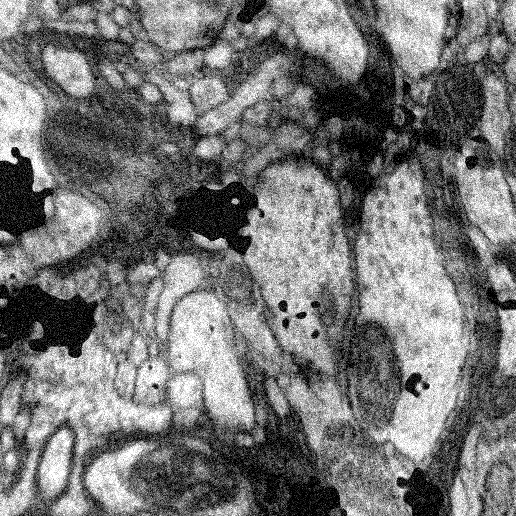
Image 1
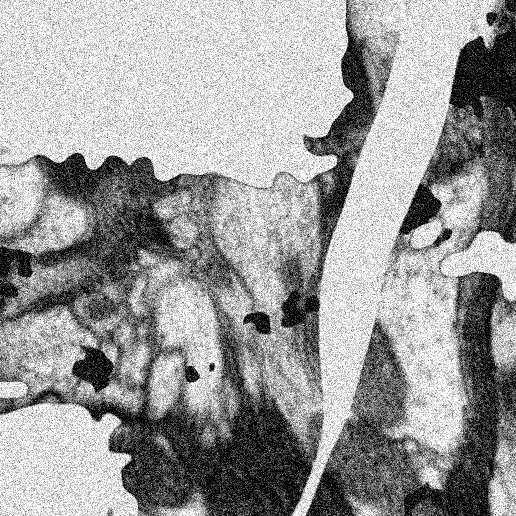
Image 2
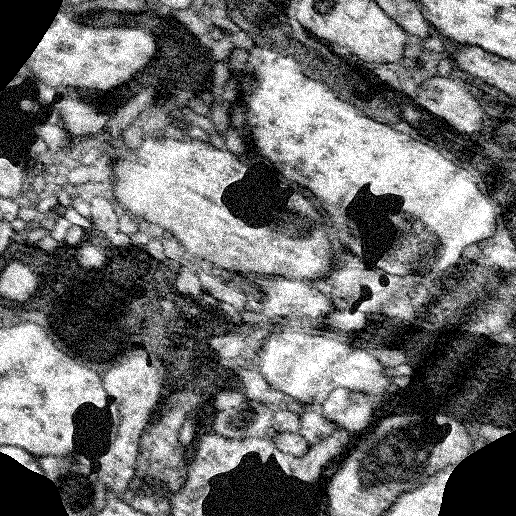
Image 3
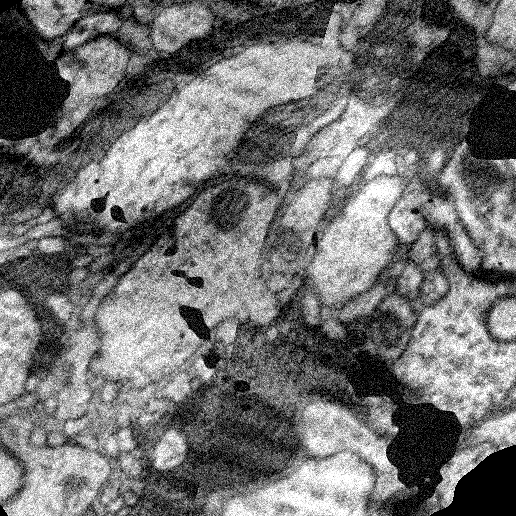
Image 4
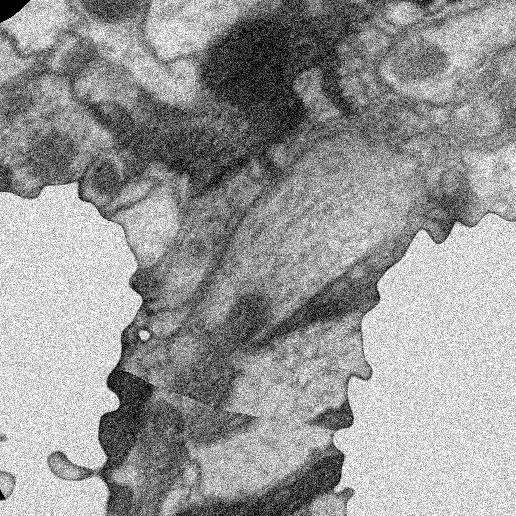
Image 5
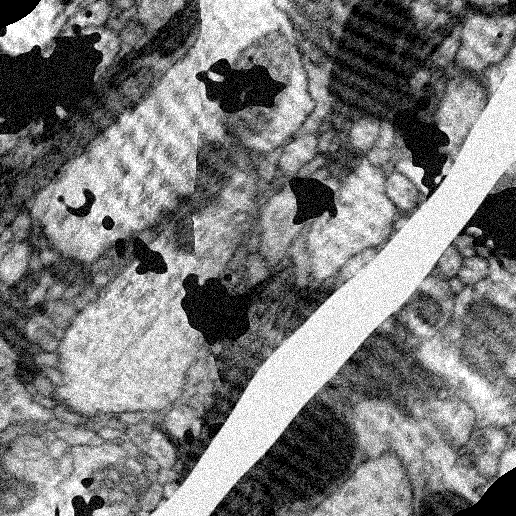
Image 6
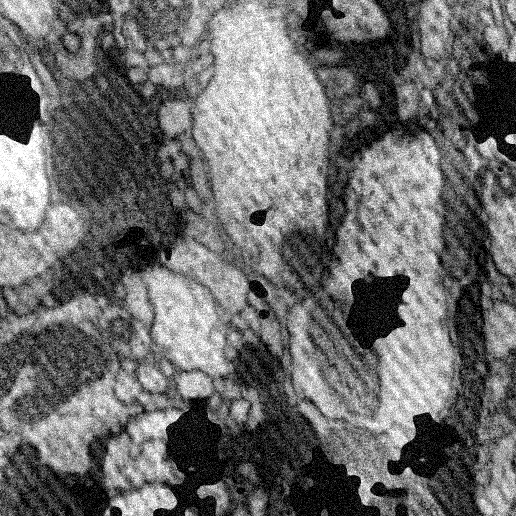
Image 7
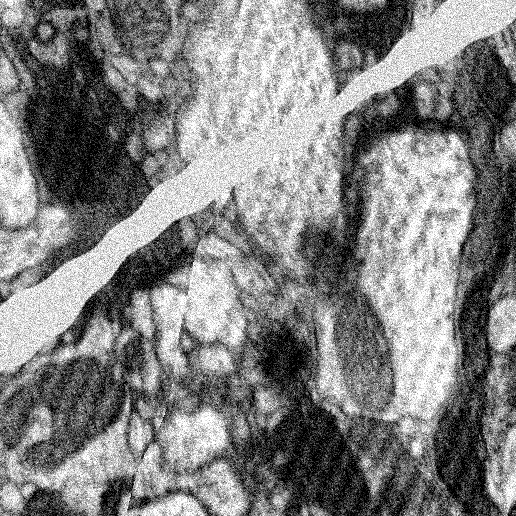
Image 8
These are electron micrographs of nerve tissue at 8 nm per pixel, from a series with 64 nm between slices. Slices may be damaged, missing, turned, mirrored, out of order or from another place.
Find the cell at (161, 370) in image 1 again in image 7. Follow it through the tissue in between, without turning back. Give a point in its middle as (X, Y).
(151, 402)

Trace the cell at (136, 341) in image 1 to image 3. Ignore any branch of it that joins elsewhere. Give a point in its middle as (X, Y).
(284, 420)

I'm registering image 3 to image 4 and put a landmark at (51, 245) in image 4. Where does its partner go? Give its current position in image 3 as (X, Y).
(215, 55)

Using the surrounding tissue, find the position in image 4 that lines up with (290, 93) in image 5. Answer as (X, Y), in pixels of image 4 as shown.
(188, 441)

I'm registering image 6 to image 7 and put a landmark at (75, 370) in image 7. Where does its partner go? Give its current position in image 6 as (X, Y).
(494, 321)

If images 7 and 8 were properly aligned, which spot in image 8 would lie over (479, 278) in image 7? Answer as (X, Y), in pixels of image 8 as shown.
(495, 271)

